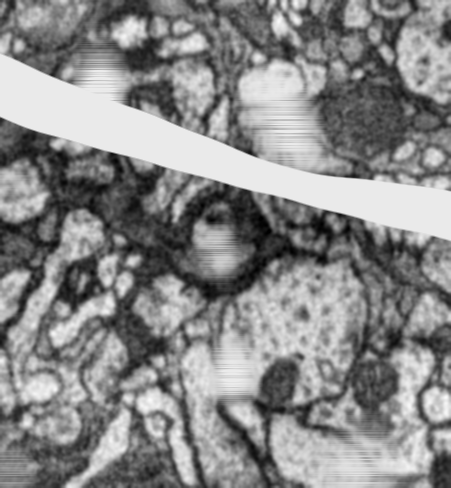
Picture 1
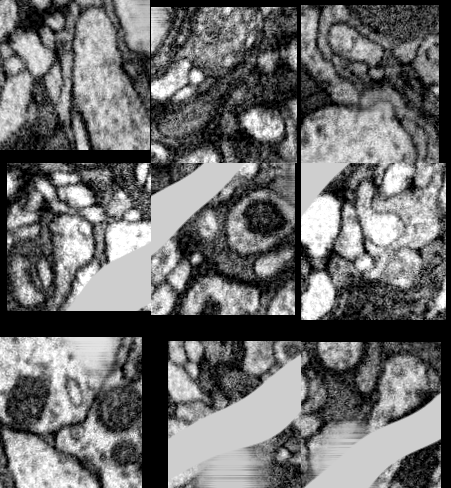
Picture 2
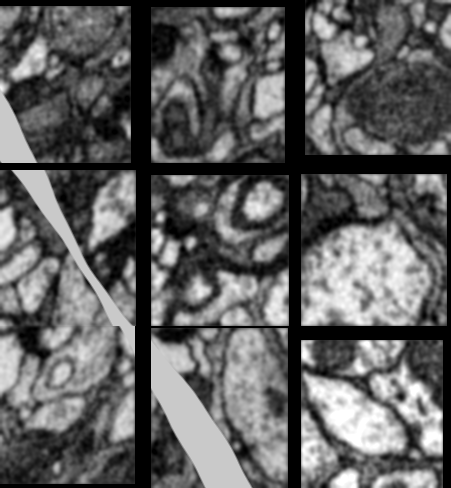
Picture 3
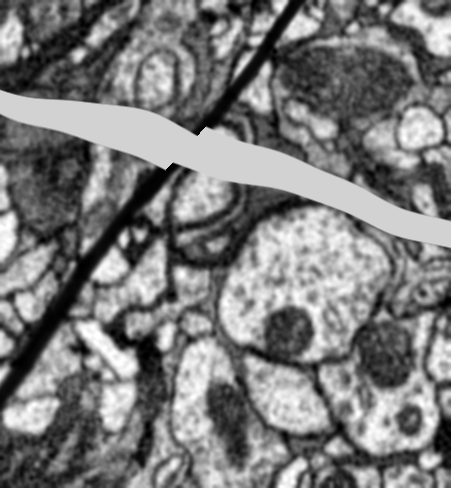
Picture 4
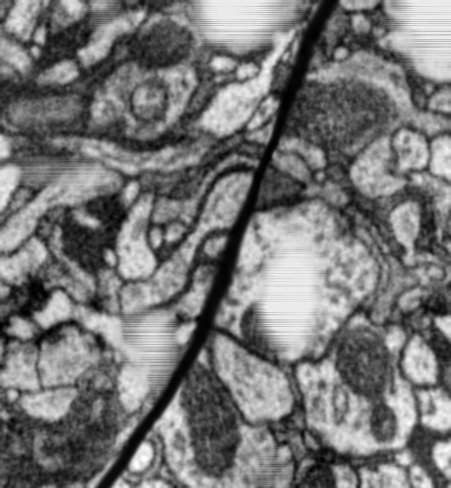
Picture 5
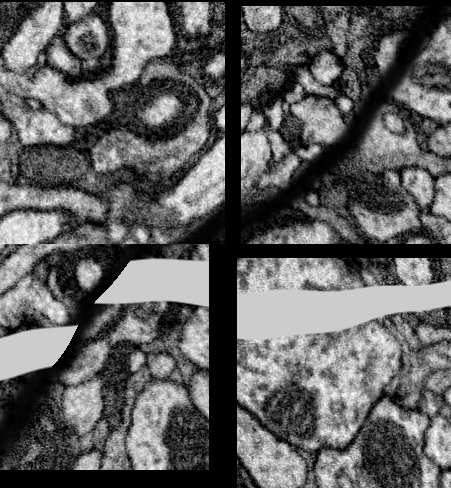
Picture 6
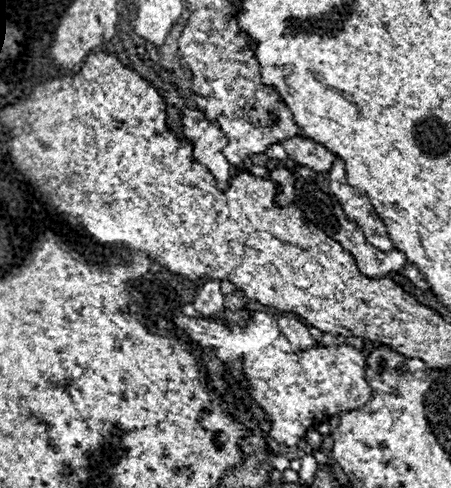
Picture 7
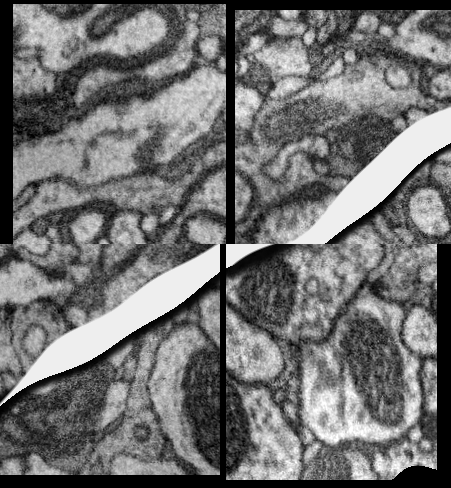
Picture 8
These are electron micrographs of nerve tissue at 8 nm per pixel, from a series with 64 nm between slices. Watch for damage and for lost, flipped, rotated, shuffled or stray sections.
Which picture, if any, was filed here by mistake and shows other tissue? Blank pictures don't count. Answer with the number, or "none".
7

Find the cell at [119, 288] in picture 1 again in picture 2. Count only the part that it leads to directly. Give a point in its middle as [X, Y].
[179, 280]

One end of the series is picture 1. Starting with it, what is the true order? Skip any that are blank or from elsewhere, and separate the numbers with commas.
1, 2, 3, 4, 5, 6, 8

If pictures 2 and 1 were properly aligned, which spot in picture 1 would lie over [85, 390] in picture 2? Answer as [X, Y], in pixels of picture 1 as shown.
[341, 369]

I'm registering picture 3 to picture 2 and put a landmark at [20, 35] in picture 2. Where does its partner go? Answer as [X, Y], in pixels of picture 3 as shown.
[168, 345]

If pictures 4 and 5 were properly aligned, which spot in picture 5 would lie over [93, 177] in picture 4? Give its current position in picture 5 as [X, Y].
[87, 144]

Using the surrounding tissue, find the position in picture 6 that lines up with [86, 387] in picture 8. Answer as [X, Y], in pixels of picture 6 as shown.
[54, 450]

